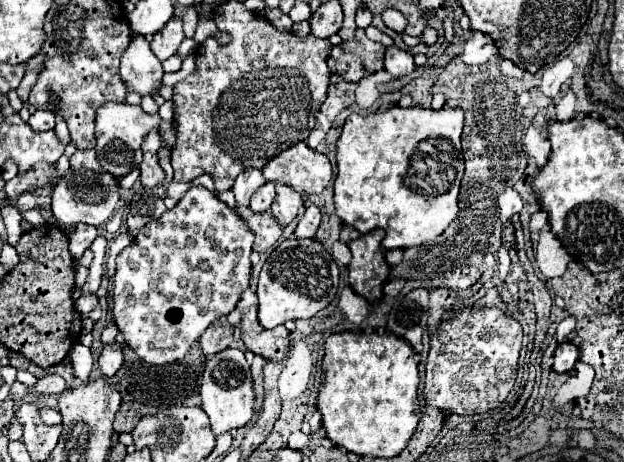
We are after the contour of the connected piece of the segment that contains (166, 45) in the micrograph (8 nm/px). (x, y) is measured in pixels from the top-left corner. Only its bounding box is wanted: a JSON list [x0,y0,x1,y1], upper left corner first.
[150,16,184,60]

